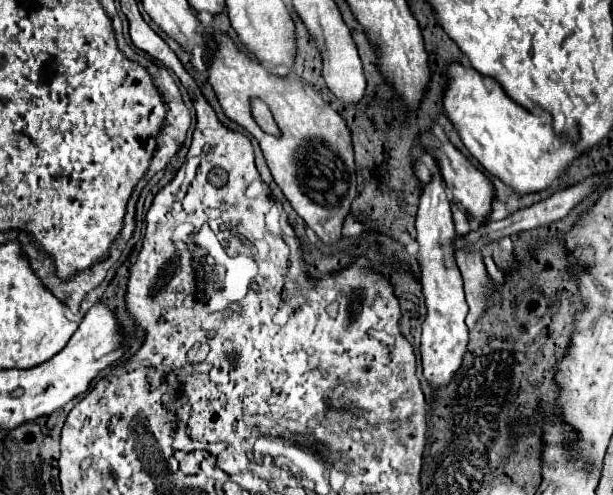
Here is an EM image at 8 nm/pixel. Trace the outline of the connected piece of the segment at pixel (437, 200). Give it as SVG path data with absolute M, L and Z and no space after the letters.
M436 168L432 172L432 180L424 184L418 216L416 216L416 230L418 230L418 264L422 270L420 282L426 302L426 320L422 324L422 342L420 342L420 354L422 354L422 370L424 378L432 386L448 386L452 382L452 376L460 368L460 362L464 360L464 352L468 348L468 326L464 324L468 314L468 304L464 298L462 288L462 276L458 272L458 266L454 262L454 248L452 240L456 236L454 224L452 224L452 212L450 202L446 198L444 178L440 170Z

